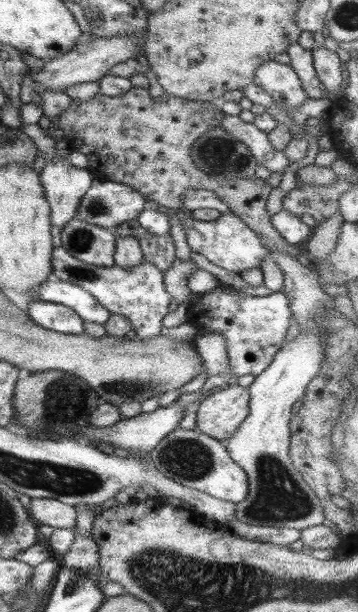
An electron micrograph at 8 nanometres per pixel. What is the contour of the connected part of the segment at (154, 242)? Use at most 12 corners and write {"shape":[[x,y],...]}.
{"shape":[[136,219],[119,224],[113,234],[135,238],[142,259],[162,272],[175,260],[173,239],[149,234]]}

